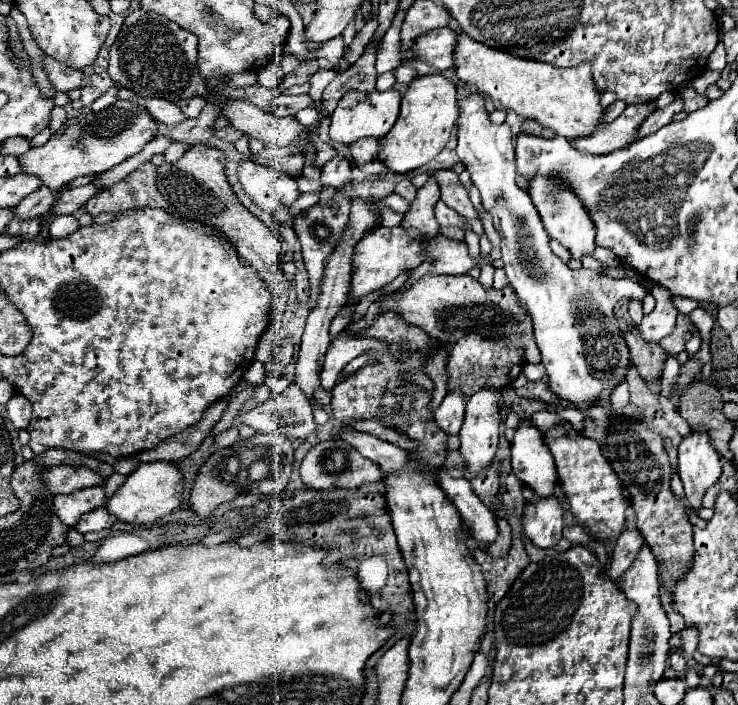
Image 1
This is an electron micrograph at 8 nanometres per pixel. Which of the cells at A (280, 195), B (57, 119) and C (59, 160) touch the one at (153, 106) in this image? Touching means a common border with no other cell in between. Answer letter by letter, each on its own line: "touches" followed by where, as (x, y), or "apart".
A: apart
B: apart
C: touches (142, 107)

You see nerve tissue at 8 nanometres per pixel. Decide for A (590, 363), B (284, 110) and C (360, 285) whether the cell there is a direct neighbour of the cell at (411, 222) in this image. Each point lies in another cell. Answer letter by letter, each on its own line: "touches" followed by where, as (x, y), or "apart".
A: apart
B: apart
C: touches (408, 235)

